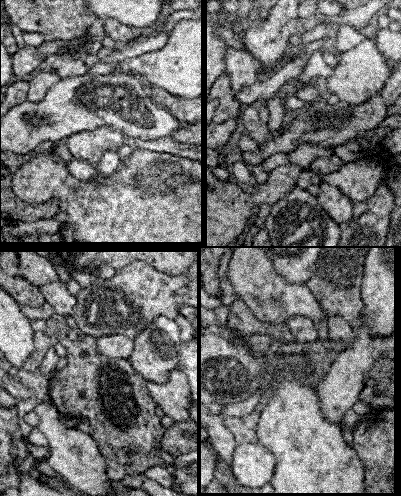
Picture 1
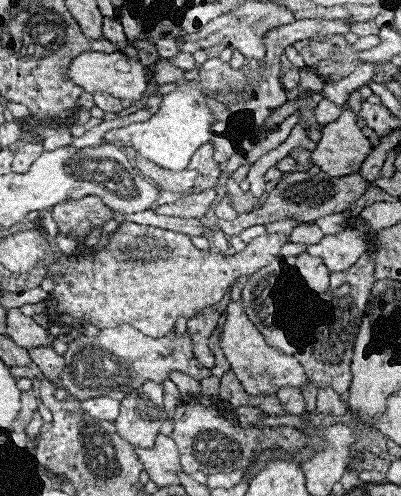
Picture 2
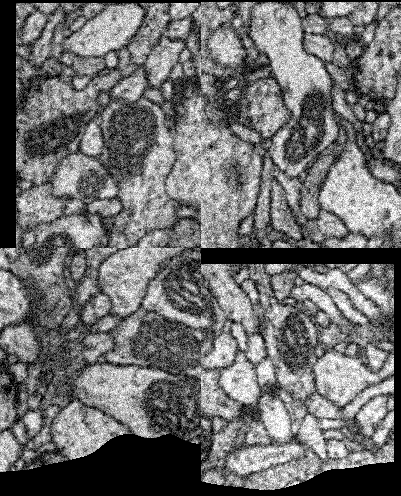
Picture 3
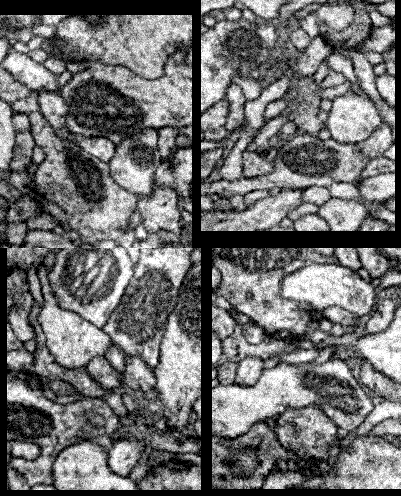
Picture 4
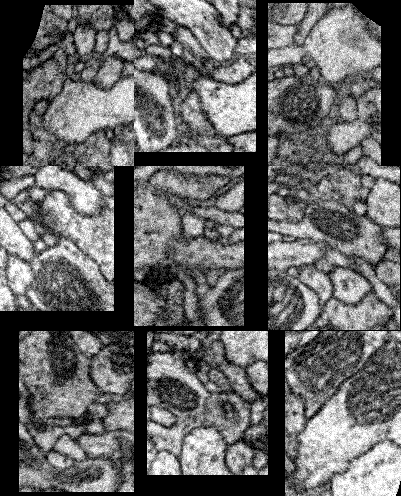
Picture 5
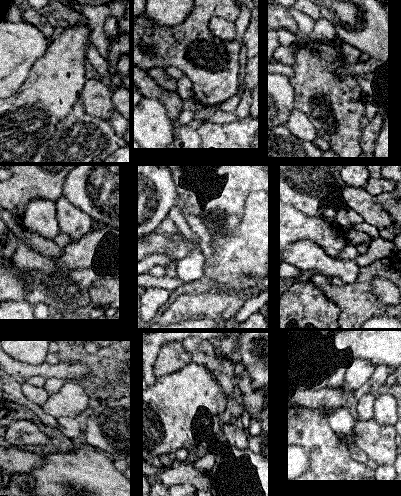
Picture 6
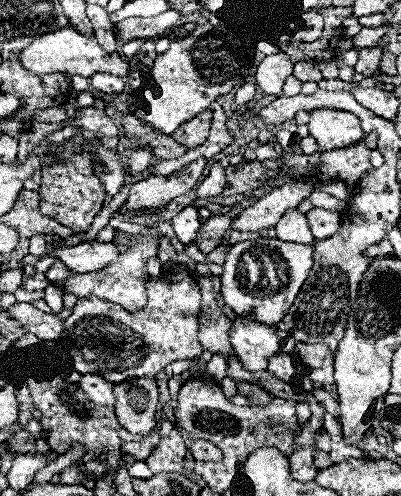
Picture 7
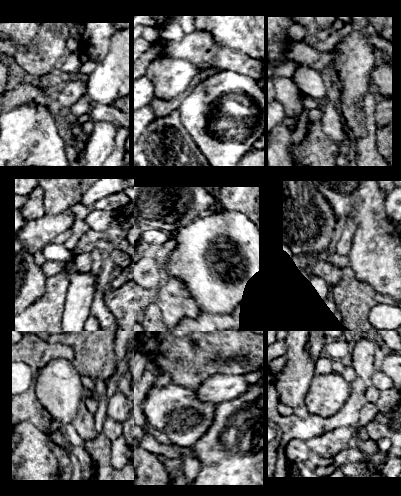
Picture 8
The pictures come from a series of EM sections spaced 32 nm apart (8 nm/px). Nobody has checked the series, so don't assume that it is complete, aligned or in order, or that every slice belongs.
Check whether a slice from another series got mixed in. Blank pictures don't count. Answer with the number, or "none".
none

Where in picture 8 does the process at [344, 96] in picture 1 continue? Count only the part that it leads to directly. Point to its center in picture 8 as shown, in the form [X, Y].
[324, 393]

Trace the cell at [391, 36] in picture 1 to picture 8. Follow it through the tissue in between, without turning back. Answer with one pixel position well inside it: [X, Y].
[327, 443]

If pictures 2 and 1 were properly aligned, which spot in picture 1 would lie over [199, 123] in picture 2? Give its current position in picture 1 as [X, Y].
[218, 53]

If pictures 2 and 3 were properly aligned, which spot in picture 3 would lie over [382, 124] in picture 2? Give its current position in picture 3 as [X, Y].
[367, 414]

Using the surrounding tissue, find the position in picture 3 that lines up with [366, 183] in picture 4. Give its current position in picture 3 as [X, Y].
[275, 400]

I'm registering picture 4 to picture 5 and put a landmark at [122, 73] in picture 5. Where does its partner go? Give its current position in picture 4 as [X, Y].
[262, 370]

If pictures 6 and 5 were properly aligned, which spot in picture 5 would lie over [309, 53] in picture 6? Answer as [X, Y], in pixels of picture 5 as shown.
[68, 413]

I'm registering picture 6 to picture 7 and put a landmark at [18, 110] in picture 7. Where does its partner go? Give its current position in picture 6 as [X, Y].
[332, 411]

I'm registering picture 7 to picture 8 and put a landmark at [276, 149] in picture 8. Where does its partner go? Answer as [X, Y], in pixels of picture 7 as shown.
[265, 214]

